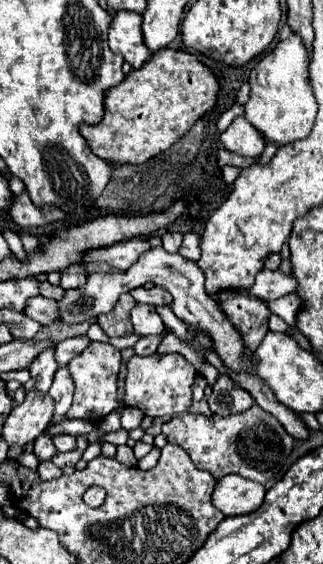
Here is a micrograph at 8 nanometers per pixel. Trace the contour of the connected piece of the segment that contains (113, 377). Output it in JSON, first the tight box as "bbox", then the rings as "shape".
{"bbox":[67,342,121,420],"shape":[[[91,342],[79,356],[69,362],[69,372],[75,382],[75,398],[67,418],[83,418],[83,420],[103,420],[109,412],[119,408],[117,396],[117,374],[121,366],[121,352],[103,342]]]}

